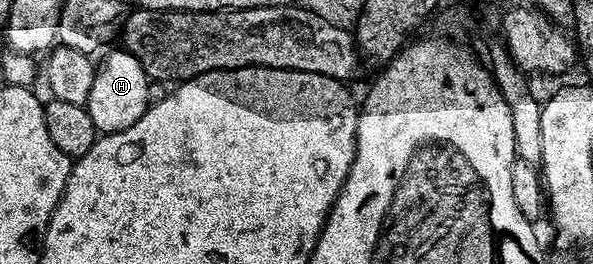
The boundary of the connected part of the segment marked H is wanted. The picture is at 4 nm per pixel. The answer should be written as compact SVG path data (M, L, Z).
M124 49L110 51L102 56L103 63L101 59L95 68L93 89L89 89L89 97L85 104L89 117L93 117L96 132L103 135L112 135L129 129L129 125L138 121L149 106L149 98L147 99L149 78L142 63Z

